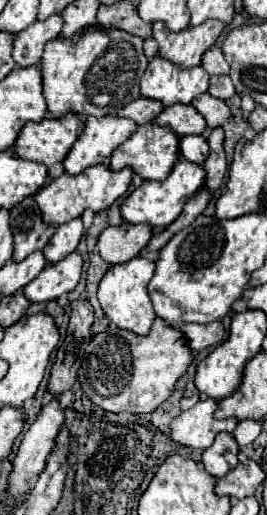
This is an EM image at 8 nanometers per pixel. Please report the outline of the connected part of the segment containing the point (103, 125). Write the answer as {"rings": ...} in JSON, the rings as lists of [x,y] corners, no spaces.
{"rings":[[[103,116],[103,118],[87,118],[83,136],[75,142],[63,166],[69,174],[79,174],[87,166],[109,162],[113,150],[123,144],[137,130],[131,118],[121,116]]]}

